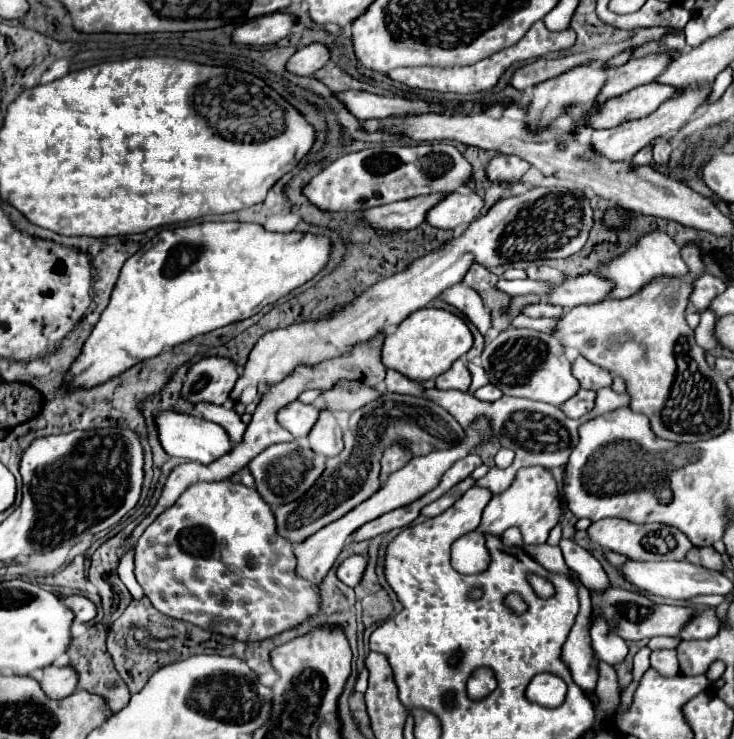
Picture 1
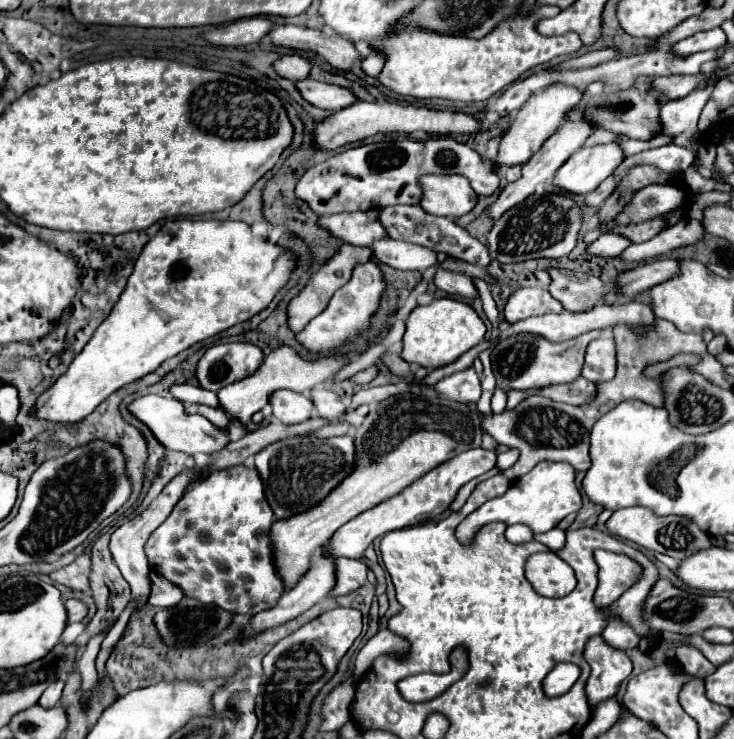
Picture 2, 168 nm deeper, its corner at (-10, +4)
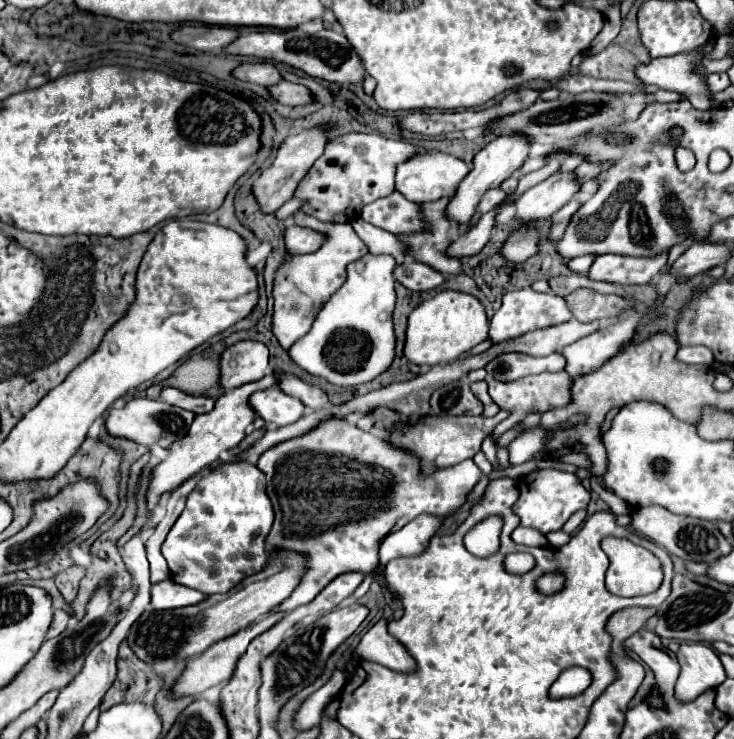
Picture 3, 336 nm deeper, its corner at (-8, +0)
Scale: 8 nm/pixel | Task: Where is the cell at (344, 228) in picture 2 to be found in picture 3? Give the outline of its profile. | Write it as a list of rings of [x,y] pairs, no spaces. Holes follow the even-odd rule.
[[[288,226],[284,232],[284,242],[286,242],[286,252],[288,254],[310,254],[320,248],[324,238],[318,232],[312,232],[310,228],[300,228],[300,226]]]

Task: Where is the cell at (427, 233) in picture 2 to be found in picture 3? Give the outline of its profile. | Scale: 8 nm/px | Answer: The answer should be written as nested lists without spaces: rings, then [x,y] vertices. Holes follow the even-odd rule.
[[[396,190],[394,194],[382,200],[366,204],[366,208],[362,208],[362,218],[394,236],[424,228],[424,222],[420,220],[418,204],[406,200]]]

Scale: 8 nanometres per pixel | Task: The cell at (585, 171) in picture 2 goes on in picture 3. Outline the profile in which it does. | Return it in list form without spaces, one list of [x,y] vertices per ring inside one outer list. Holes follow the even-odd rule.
[[[560,172],[544,182],[528,188],[516,202],[516,220],[524,226],[550,218],[556,210],[560,210],[576,192],[578,182],[572,172]]]

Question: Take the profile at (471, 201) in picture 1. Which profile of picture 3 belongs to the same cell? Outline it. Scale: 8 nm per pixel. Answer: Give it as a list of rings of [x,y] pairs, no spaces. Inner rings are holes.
[[[426,150],[426,152],[418,152],[418,156],[412,156],[410,160],[398,164],[396,168],[396,190],[402,192],[408,200],[420,204],[420,202],[432,202],[438,200],[442,196],[452,198],[458,184],[462,182],[462,178],[468,174],[468,166],[446,152],[438,152],[438,150]]]

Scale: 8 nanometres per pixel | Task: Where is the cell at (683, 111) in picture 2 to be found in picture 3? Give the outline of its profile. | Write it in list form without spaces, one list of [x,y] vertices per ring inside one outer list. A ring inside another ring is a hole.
[[[580,164],[576,170],[574,170],[574,178],[578,180],[578,184],[584,184],[586,180],[592,180],[594,176],[596,176],[596,172],[598,172],[598,164],[594,166],[594,164]]]

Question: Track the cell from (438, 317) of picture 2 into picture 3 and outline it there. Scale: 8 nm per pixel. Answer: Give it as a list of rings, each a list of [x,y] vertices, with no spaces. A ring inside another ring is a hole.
[[[442,290],[434,298],[424,300],[420,306],[412,310],[408,318],[404,356],[420,366],[450,364],[462,352],[484,342],[488,338],[488,330],[490,320],[486,316],[482,302],[476,296],[456,290]]]

